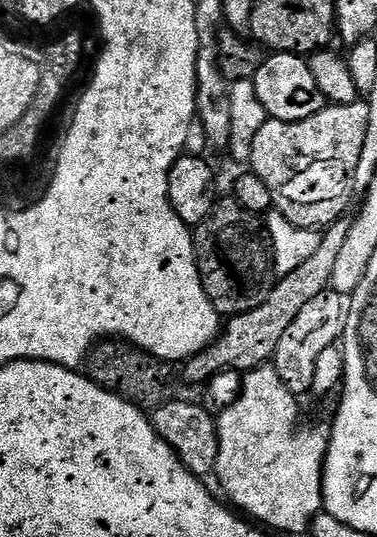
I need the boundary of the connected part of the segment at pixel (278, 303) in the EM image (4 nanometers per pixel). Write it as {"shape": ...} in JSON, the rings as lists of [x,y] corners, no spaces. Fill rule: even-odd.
{"shape":[[[346,219],[336,221],[328,230],[323,230],[318,251],[314,251],[314,255],[310,255],[310,259],[302,263],[302,267],[283,274],[272,286],[271,293],[264,298],[262,307],[254,307],[254,311],[246,311],[237,317],[227,318],[216,340],[198,355],[183,362],[185,379],[192,385],[204,387],[211,377],[219,373],[232,369],[235,373],[243,375],[252,369],[259,369],[261,365],[269,364],[275,358],[282,335],[286,335],[286,327],[294,323],[298,311],[302,311],[302,307],[306,307],[310,299],[322,295],[331,286],[334,263],[338,260],[338,254],[342,252],[342,243],[346,243],[346,235],[351,226],[352,221]]]}

